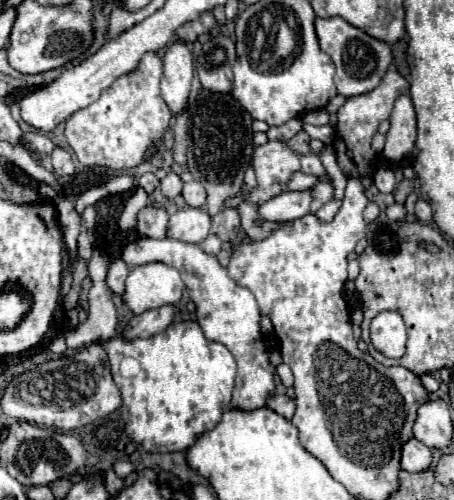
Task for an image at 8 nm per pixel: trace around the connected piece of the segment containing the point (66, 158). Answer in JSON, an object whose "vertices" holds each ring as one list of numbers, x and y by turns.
{"vertices":[[56,148,52,152,52,168,54,168,54,174,58,174,58,176,72,176,74,162,72,162,70,152,64,148]]}

